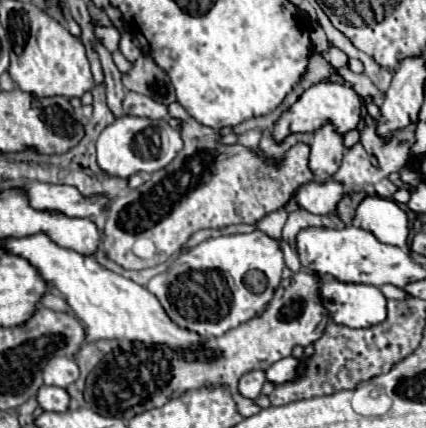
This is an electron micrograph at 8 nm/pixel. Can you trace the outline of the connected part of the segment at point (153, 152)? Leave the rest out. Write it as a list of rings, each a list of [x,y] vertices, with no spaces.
[[[121,116],[109,124],[97,138],[97,162],[103,172],[111,176],[129,178],[135,172],[155,172],[165,168],[183,148],[179,132],[169,124],[167,118],[149,120],[137,116]]]

